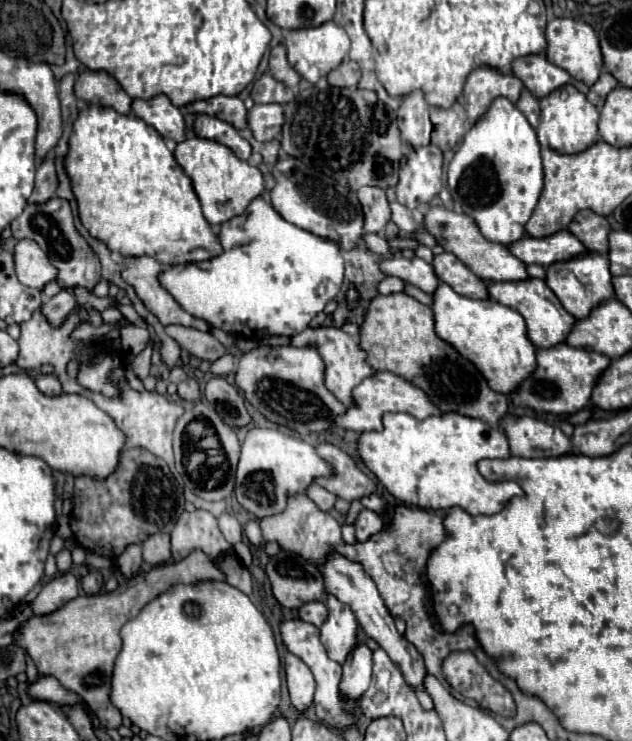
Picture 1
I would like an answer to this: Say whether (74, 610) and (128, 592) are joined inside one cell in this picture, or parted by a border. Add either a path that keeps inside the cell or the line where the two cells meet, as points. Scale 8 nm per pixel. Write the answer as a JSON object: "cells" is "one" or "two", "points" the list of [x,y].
{"cells":"one","points":[[100,604]]}

